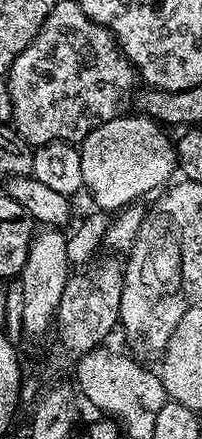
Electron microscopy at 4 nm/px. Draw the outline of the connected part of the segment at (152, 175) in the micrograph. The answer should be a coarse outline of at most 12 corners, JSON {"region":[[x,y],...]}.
{"region":[[141,113],[78,146],[83,189],[123,210],[176,172],[175,141]]}

